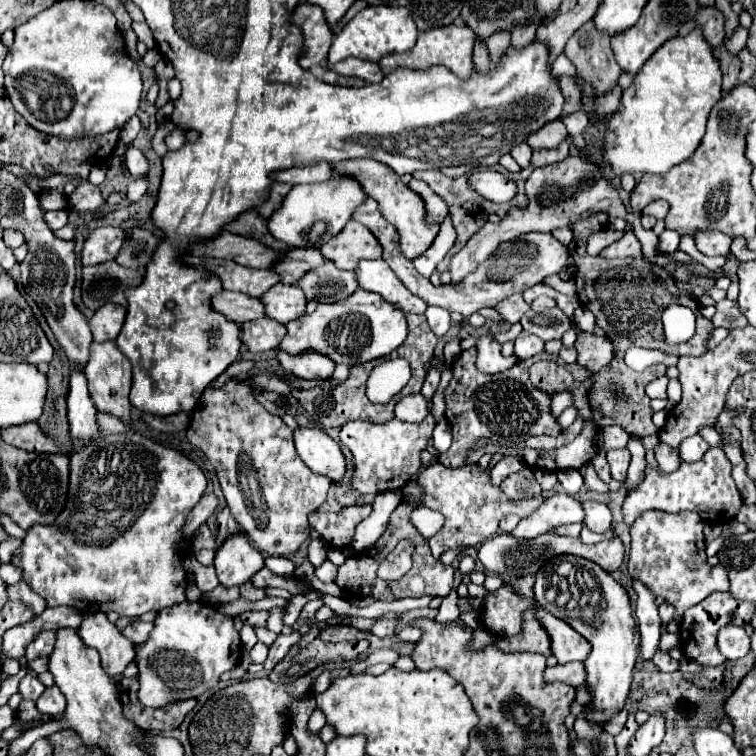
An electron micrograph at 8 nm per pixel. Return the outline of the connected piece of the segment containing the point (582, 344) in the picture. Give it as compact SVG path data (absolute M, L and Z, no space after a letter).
M582 331L582 333L578 333L574 347L578 351L578 365L586 367L592 373L606 367L610 363L610 359L614 357L614 349L612 349L610 341L600 335Z

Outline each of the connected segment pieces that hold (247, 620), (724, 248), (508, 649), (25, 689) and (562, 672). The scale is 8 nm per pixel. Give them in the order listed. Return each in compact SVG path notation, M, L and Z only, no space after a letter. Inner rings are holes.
M249 611L240 616L244 625L249 625L253 628L266 627L268 619L267 611Z
M696 233L694 241L704 255L728 255L732 243L724 233Z
M532 611L524 613L524 627L518 637L506 637L506 639L496 639L494 645L504 651L504 653L518 653L518 651L530 651L530 653L540 653L550 657L550 641L546 637L546 631L538 621L534 619Z
M30 673L20 681L20 687L18 687L18 691L22 693L24 699L34 699L34 701L44 693L44 689L46 687L38 681L38 677L30 675Z
M574 661L574 663L566 663L566 665L554 665L548 667L544 671L544 679L546 683L554 683L554 681L562 681L566 685L572 687L580 687L586 681L586 671L584 671L584 663Z

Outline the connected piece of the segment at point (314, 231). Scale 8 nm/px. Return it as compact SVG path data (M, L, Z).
M332 177L330 181L318 185L298 185L292 187L284 197L280 209L270 215L268 229L278 241L286 245L302 249L320 247L344 229L352 217L352 209L356 209L364 199L366 195L362 193L362 187L352 177Z

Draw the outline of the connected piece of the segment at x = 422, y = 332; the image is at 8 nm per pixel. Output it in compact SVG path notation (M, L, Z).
M406 315L408 317L408 339L400 345L398 355L408 359L412 365L412 379L410 383L402 389L400 397L404 395L416 395L422 389L424 383L424 363L434 355L434 347L438 337L432 333L432 329L428 327L428 321L424 315Z

